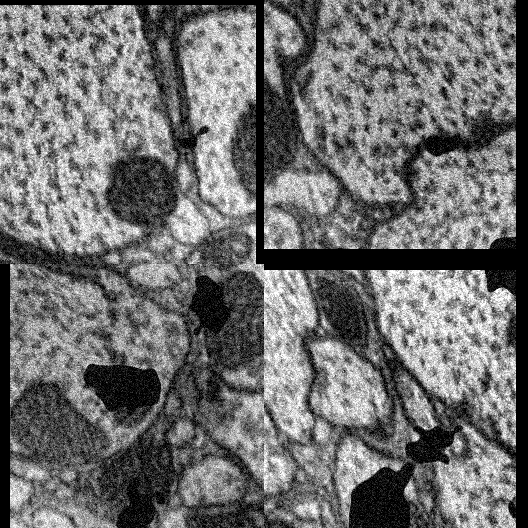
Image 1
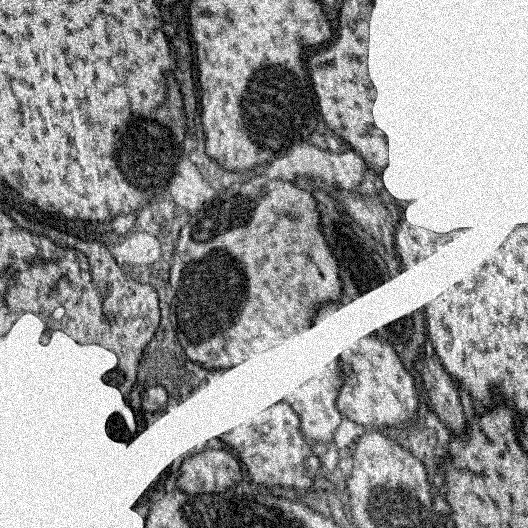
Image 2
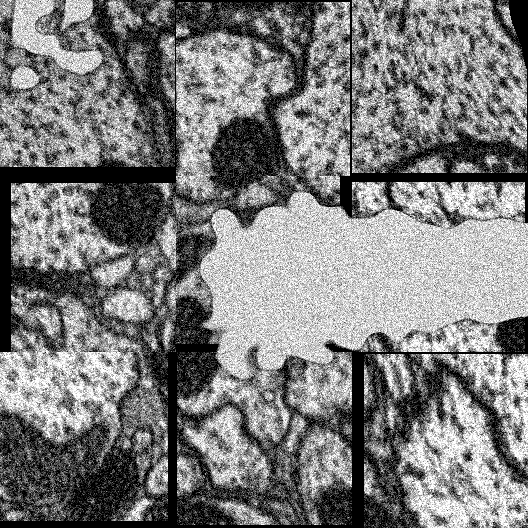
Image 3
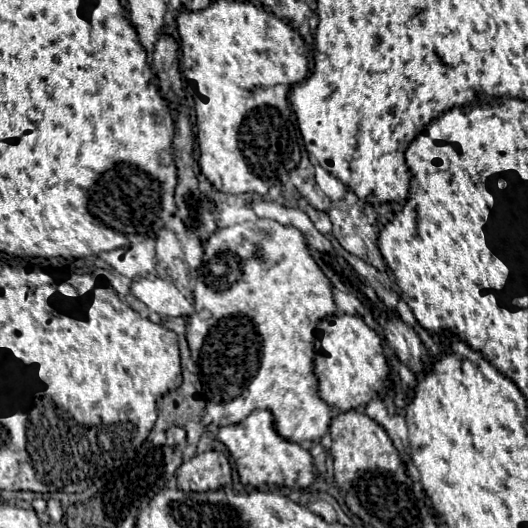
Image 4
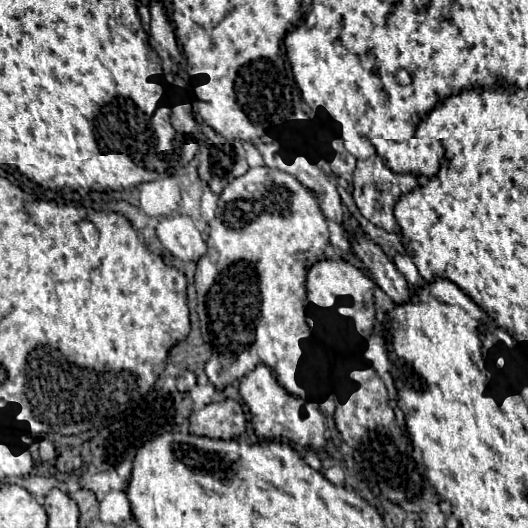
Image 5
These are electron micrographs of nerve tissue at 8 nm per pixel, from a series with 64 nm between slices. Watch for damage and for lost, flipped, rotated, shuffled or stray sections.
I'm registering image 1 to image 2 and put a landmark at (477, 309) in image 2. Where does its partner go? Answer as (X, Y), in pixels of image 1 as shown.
(427, 300)

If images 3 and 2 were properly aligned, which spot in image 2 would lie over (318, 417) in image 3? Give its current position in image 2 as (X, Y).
(367, 420)

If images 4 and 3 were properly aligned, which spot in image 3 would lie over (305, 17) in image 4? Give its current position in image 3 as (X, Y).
(295, 32)

